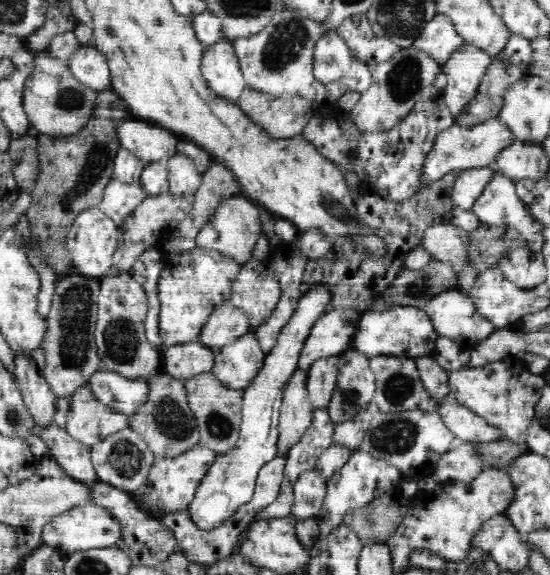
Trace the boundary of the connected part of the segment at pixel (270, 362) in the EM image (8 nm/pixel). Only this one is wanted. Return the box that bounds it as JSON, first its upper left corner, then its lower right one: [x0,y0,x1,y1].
[186,289,329,532]

